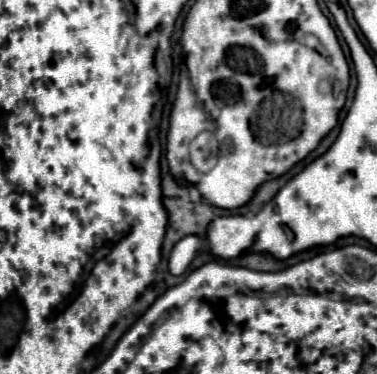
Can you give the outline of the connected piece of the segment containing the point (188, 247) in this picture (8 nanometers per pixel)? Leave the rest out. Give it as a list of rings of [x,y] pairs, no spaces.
[[[192,235],[184,237],[178,245],[174,245],[170,261],[168,261],[170,273],[172,275],[182,275],[200,247],[204,247],[204,239],[198,239],[198,237],[192,237]]]

